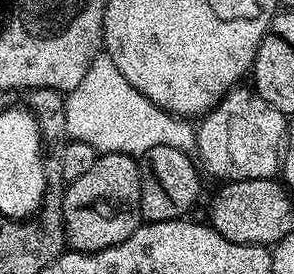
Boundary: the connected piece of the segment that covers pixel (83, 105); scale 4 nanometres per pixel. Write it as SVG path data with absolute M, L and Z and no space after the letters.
M99 53L92 61L92 65L88 65L88 73L84 73L84 81L80 81L76 89L68 92L65 101L67 136L76 141L84 141L84 145L92 145L92 149L107 155L124 153L141 157L145 151L156 145L168 145L170 141L170 146L172 146L174 139L178 139L178 149L180 149L182 141L196 130L195 124L189 118L170 115L152 101L148 101L144 93L132 89L132 85L124 81L124 73L116 69L116 61L112 61L112 57L105 53Z

